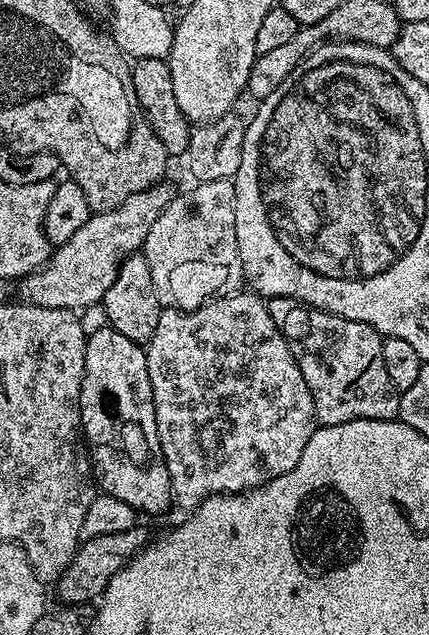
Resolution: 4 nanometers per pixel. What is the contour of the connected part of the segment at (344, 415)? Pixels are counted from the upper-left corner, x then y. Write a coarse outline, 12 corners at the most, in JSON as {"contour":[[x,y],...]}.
{"contour":[[274,295],[267,306],[320,426],[397,419],[374,327]]}

